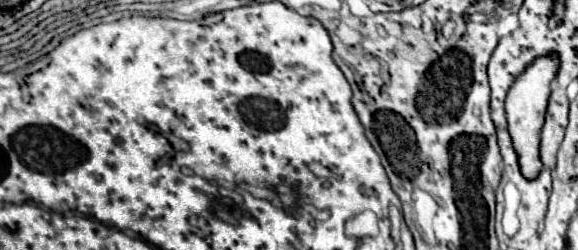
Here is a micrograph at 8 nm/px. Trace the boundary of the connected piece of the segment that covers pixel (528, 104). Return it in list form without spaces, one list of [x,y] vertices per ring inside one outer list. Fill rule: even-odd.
[[[539,57],[537,61],[533,61],[533,65],[529,65],[529,69],[525,69],[525,73],[521,73],[521,77],[513,83],[513,87],[507,93],[505,111],[507,111],[509,135],[513,141],[513,149],[519,157],[521,175],[525,179],[535,179],[543,169],[543,163],[539,159],[539,141],[541,141],[541,127],[545,121],[545,107],[551,93],[551,81],[555,75],[557,75],[557,57]]]

